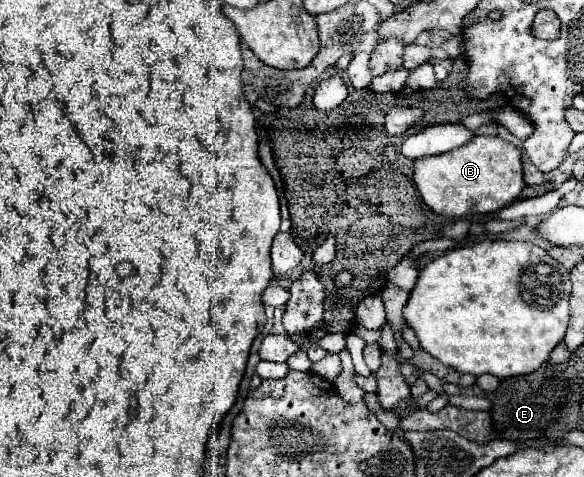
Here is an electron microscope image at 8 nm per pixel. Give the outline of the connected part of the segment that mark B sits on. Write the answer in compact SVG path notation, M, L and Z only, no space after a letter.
M474 137L454 151L416 159L414 185L422 201L438 215L492 213L510 205L524 187L520 151L500 137Z

